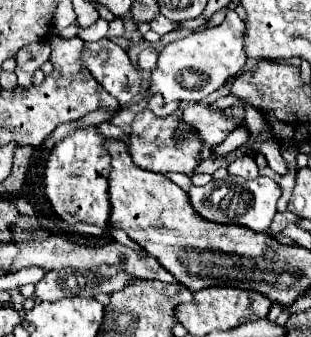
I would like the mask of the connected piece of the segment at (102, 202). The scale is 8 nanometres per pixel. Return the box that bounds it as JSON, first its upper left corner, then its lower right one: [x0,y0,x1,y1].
[45,126,111,226]

